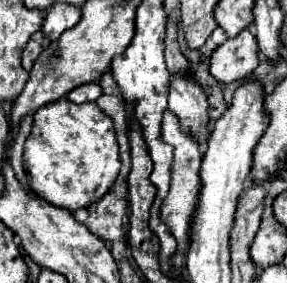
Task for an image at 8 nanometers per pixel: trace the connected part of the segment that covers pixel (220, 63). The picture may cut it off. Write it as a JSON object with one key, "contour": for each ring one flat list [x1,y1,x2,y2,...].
{"contour":[[250,30,228,38,210,56,210,74,224,84,248,78,258,66,258,44]]}

